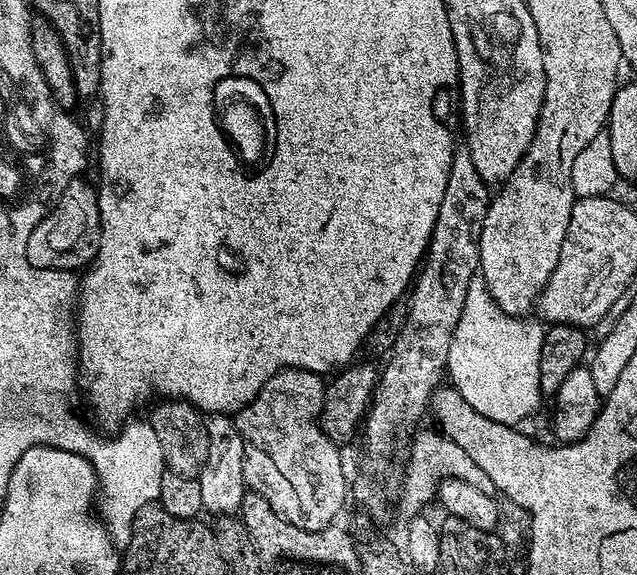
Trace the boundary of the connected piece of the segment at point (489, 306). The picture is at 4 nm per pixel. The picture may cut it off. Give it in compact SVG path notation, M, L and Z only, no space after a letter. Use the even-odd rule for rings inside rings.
M478 275L472 277L470 290L467 291L463 304L462 316L458 319L452 337L446 373L452 387L459 391L464 401L474 408L474 411L503 425L519 426L522 424L520 422L530 416L544 400L544 394L540 389L539 364L546 329L539 320L536 322L532 319L512 317L502 311L494 303L493 297L488 295L484 279Z

